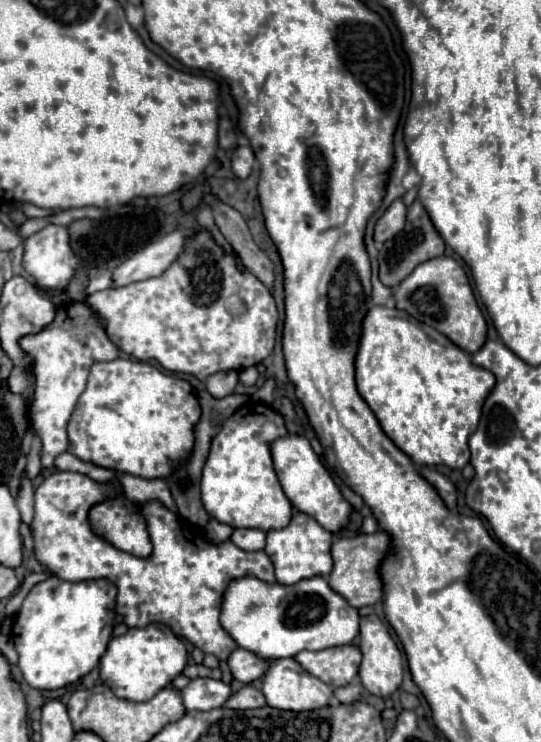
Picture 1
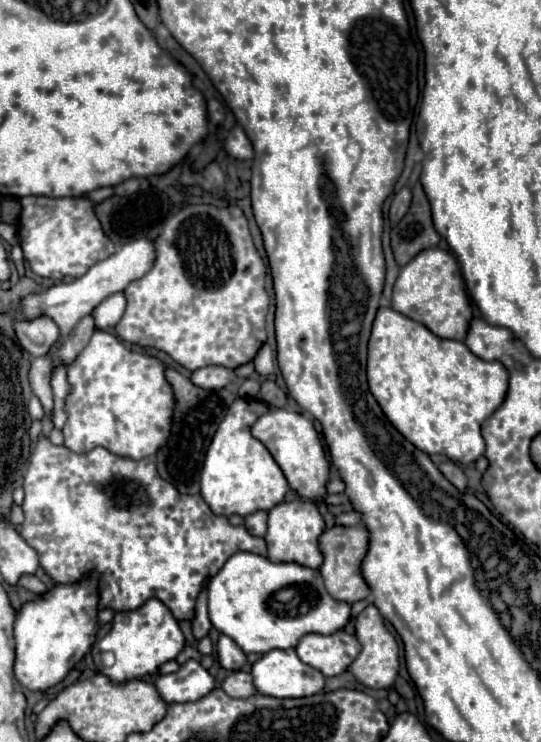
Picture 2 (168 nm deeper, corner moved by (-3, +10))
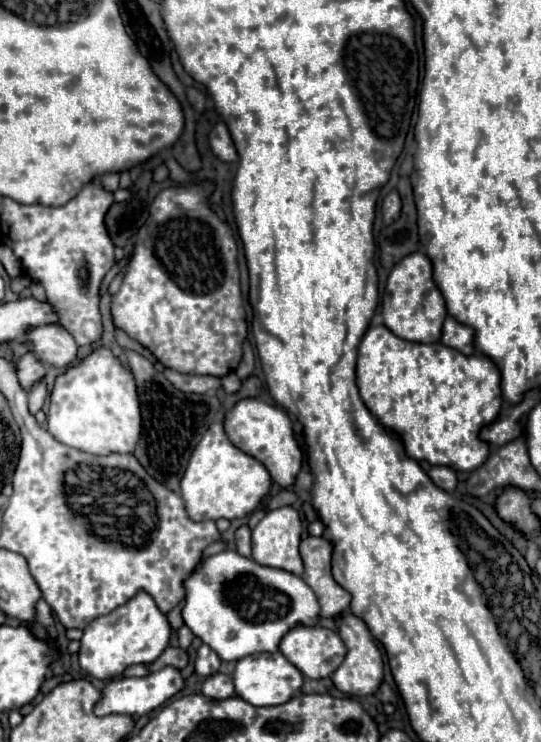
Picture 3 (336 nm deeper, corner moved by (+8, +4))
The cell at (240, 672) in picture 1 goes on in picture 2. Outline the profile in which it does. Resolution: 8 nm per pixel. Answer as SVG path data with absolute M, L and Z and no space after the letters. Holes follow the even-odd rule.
M224 634L218 638L216 650L218 650L220 664L226 670L240 670L246 664L246 654L242 652L242 648L232 638L228 638Z

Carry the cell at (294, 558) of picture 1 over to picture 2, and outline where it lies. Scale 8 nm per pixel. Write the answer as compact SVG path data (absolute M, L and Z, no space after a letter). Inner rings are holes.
M292 500L280 502L268 512L268 534L264 536L268 544L268 560L272 562L296 562L306 568L320 568L324 562L324 554L320 550L318 538L326 530L324 518L318 508L308 500Z

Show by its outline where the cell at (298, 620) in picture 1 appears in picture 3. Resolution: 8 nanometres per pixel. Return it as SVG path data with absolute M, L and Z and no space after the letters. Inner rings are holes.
M223 550L219 554L207 556L201 560L201 566L195 568L189 578L183 582L185 588L185 606L183 620L195 636L199 636L207 646L211 646L221 660L237 660L257 650L277 650L279 640L295 624L317 624L319 606L313 590L295 574L287 570L277 570L269 566L259 566L251 558L239 556L235 550Z

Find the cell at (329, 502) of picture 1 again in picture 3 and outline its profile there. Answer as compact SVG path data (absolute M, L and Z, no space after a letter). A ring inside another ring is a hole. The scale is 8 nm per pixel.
M243 398L225 414L225 434L239 450L257 458L279 486L287 488L295 482L303 454L293 438L289 416L281 408L265 404L259 398Z

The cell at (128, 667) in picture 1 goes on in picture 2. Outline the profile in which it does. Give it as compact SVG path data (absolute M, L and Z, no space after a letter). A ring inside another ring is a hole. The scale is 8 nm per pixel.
M156 598L148 600L138 610L116 612L112 622L114 622L112 630L92 646L92 658L94 658L96 668L104 676L108 676L114 684L126 684L130 680L140 680L140 678L158 674L160 666L168 660L174 660L184 648L185 638L179 622L176 622L172 612ZM104 652L114 654L114 664L112 666L102 664L102 654Z

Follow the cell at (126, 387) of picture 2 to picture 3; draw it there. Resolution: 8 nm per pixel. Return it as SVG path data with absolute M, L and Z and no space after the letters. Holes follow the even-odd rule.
M95 348L81 364L57 376L51 392L47 428L61 444L89 454L133 452L137 434L141 434L141 412L133 374L119 364L111 350Z

